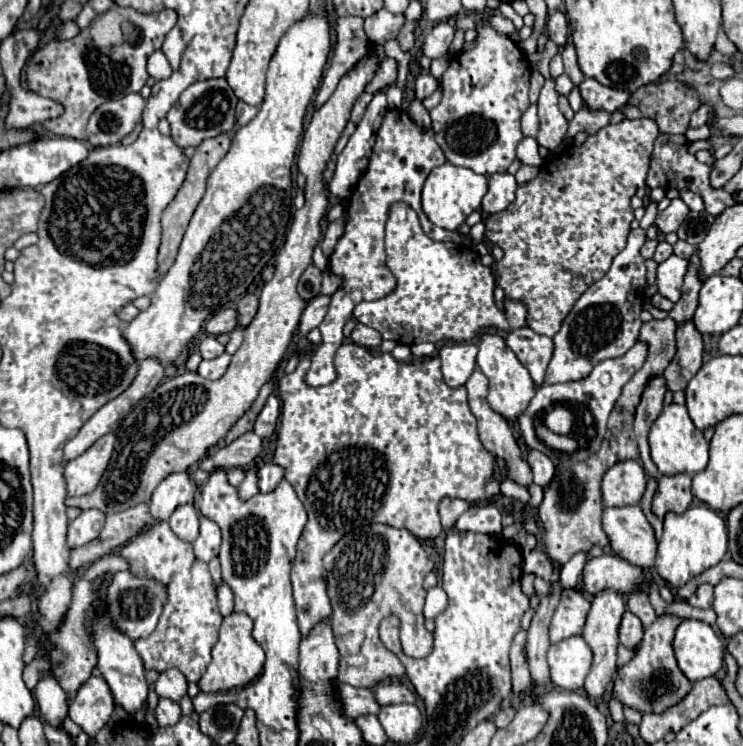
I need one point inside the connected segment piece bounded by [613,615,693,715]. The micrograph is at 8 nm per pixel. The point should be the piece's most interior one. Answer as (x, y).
(651, 682)

